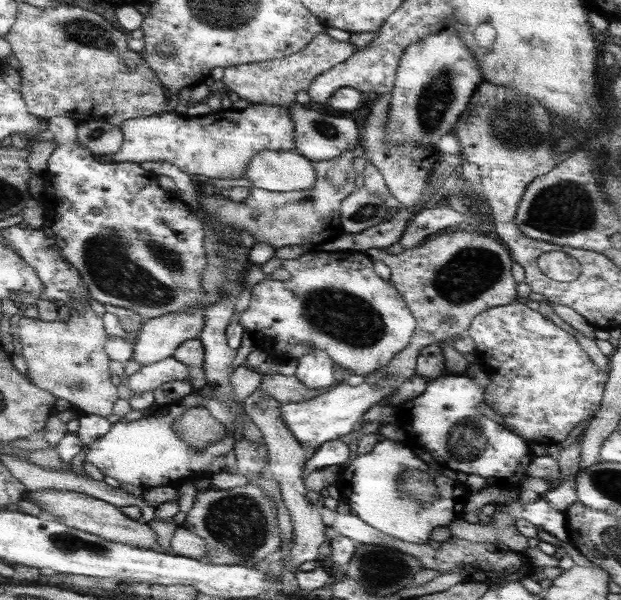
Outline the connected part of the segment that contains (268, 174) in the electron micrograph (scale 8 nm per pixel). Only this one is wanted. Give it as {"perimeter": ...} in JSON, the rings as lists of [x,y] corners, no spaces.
{"perimeter":[[[268,151],[257,153],[247,167],[245,177],[266,191],[302,191],[314,187],[316,165],[296,151]]]}

